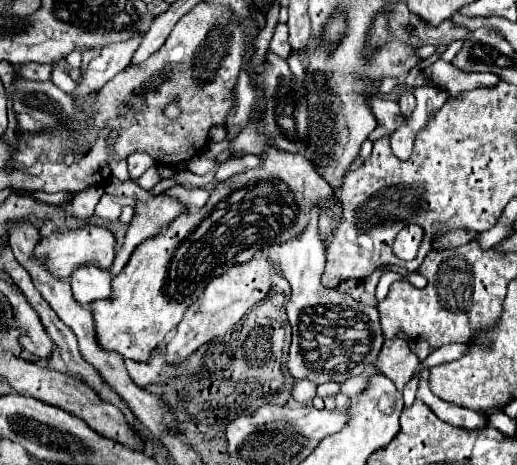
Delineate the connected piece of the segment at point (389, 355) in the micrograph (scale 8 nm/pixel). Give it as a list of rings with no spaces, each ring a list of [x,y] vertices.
[[[394,338],[394,340],[384,340],[382,352],[374,362],[374,368],[386,374],[398,390],[404,390],[406,382],[414,376],[418,364],[420,360],[416,358],[408,342],[402,338]]]

